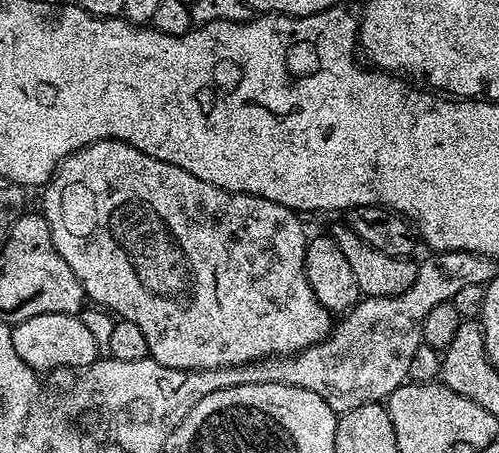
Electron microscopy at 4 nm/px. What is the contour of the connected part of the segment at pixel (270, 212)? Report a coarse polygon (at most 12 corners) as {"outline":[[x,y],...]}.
{"outline":[[116,139],[42,188],[57,253],[148,356],[333,330],[277,201]]}

